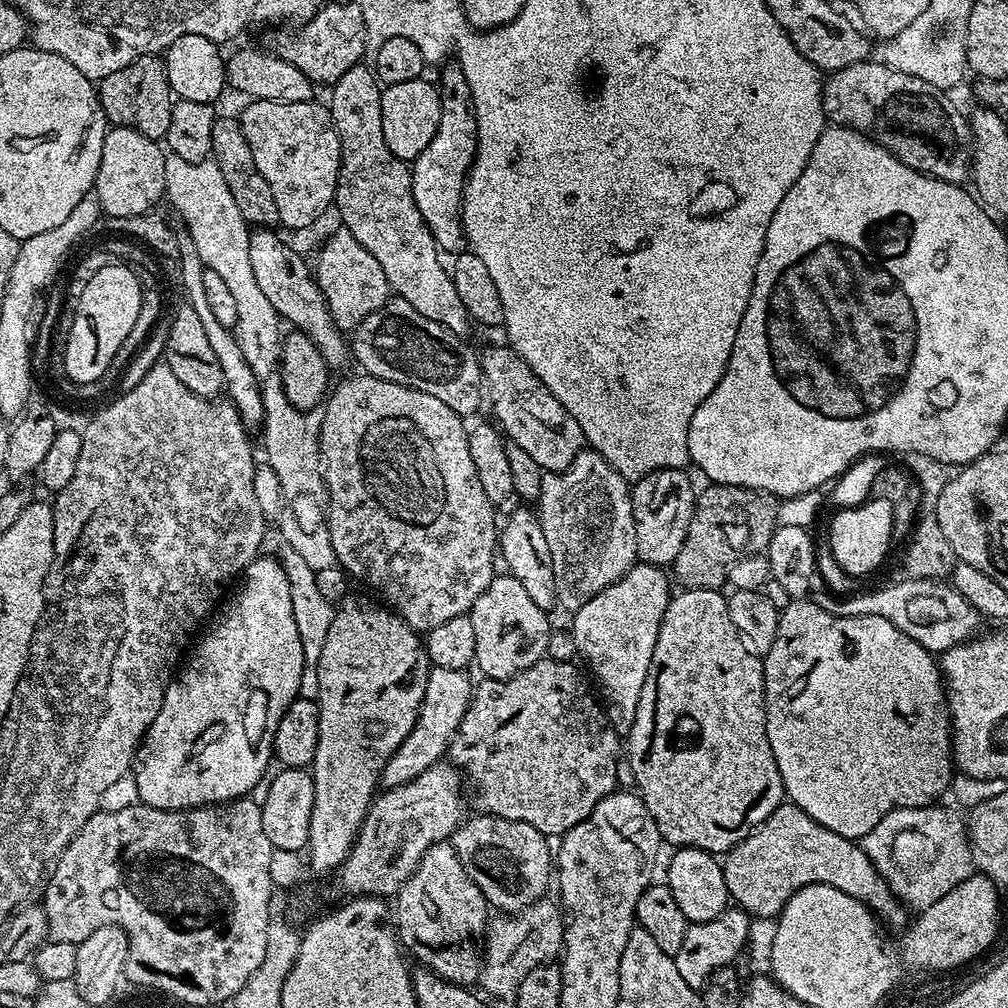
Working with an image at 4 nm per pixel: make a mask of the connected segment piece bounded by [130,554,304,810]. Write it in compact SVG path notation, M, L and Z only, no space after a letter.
M261 554L250 562L250 566L242 574L239 581L240 589L229 595L228 609L215 617L216 625L203 633L204 641L200 645L197 643L191 649L190 655L183 661L178 675L169 684L166 694L162 698L162 706L158 710L158 718L150 722L148 732L140 742L136 750L136 759L132 761L130 774L136 780L139 803L149 804L152 808L162 808L165 810L183 810L185 808L198 808L205 804L223 804L230 800L239 800L247 797L248 792L260 779L265 779L264 771L268 768L268 763L273 763L274 753L272 743L274 734L278 730L278 722L282 722L282 714L292 704L293 700L300 696L300 679L304 669L304 655L302 654L302 638L298 638L298 625L294 622L294 605L290 602L290 580L286 578L284 568L275 555L267 556Z

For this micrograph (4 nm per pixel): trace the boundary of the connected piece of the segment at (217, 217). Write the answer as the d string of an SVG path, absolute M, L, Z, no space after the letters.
M169 155L166 159L166 186L164 187L168 202L172 202L176 207L176 212L180 215L183 231L193 238L194 245L198 248L198 255L204 263L205 268L214 270L221 275L226 282L226 287L232 291L232 295L238 305L238 322L234 329L238 346L242 346L242 354L246 362L253 366L260 364L275 365L280 359L282 351L282 331L280 324L282 318L270 306L266 299L266 294L262 294L262 289L258 287L258 281L254 278L254 269L250 267L250 238L248 233L250 225L244 220L241 211L233 195L230 194L226 181L222 178L222 171L218 168L212 158L199 160L198 162L186 162L186 158Z

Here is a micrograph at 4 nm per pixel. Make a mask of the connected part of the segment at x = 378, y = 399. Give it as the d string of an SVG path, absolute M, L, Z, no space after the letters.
M359 374L344 380L331 389L320 420L320 458L324 474L324 486L328 489L328 529L330 530L330 546L334 546L336 564L348 573L353 581L361 580L369 584L381 601L387 602L397 616L401 616L417 634L426 634L434 630L434 626L442 626L449 618L471 613L474 602L486 586L492 581L494 558L498 553L498 520L497 509L486 498L482 485L478 483L478 474L474 474L474 462L470 459L468 445L468 428L465 421L446 402L434 398L434 394L426 394L422 390L407 388L377 376Z

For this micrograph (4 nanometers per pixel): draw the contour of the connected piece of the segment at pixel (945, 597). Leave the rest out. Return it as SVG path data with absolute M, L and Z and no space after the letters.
M926 579L892 582L890 586L868 592L854 594L845 598L836 597L822 590L814 602L827 613L838 617L882 617L901 630L907 637L914 639L924 649L939 654L954 645L963 644L973 637L982 624L982 618L950 584Z

